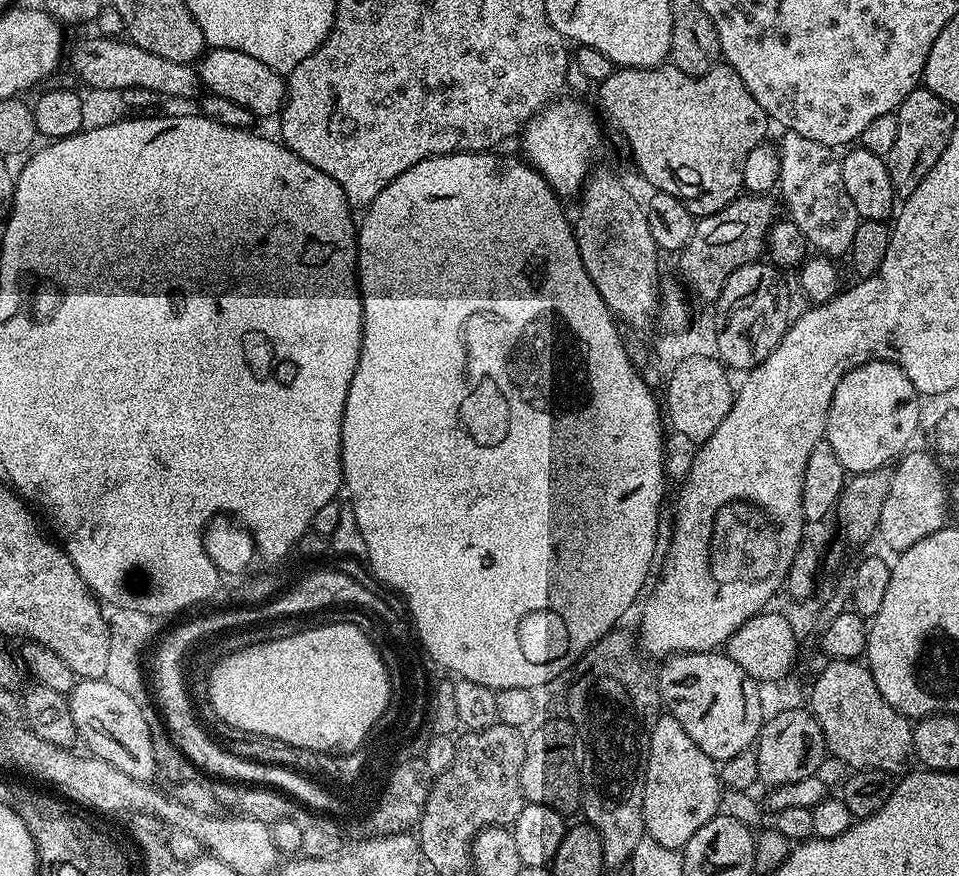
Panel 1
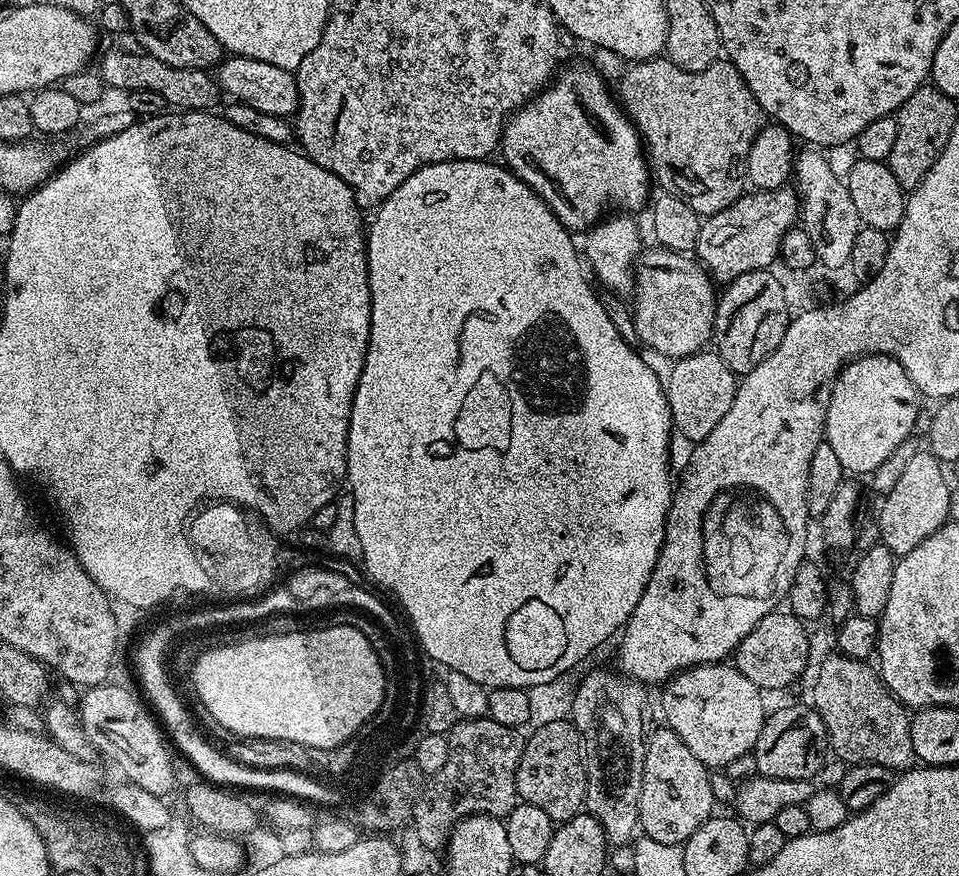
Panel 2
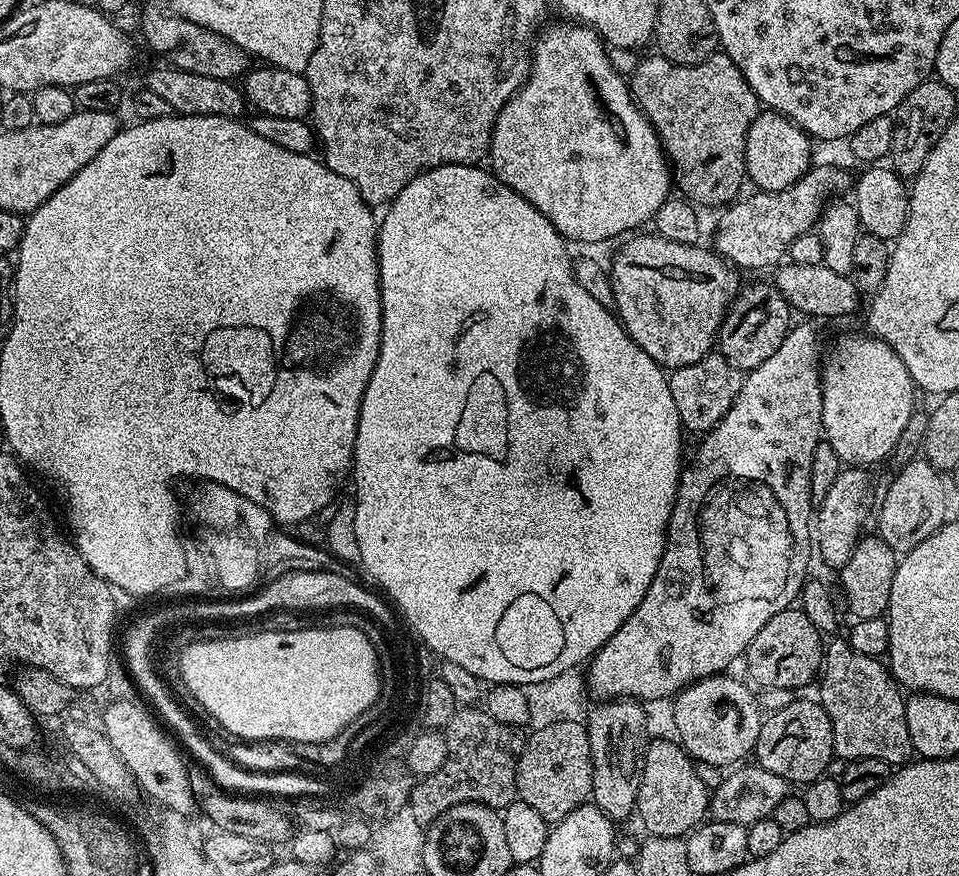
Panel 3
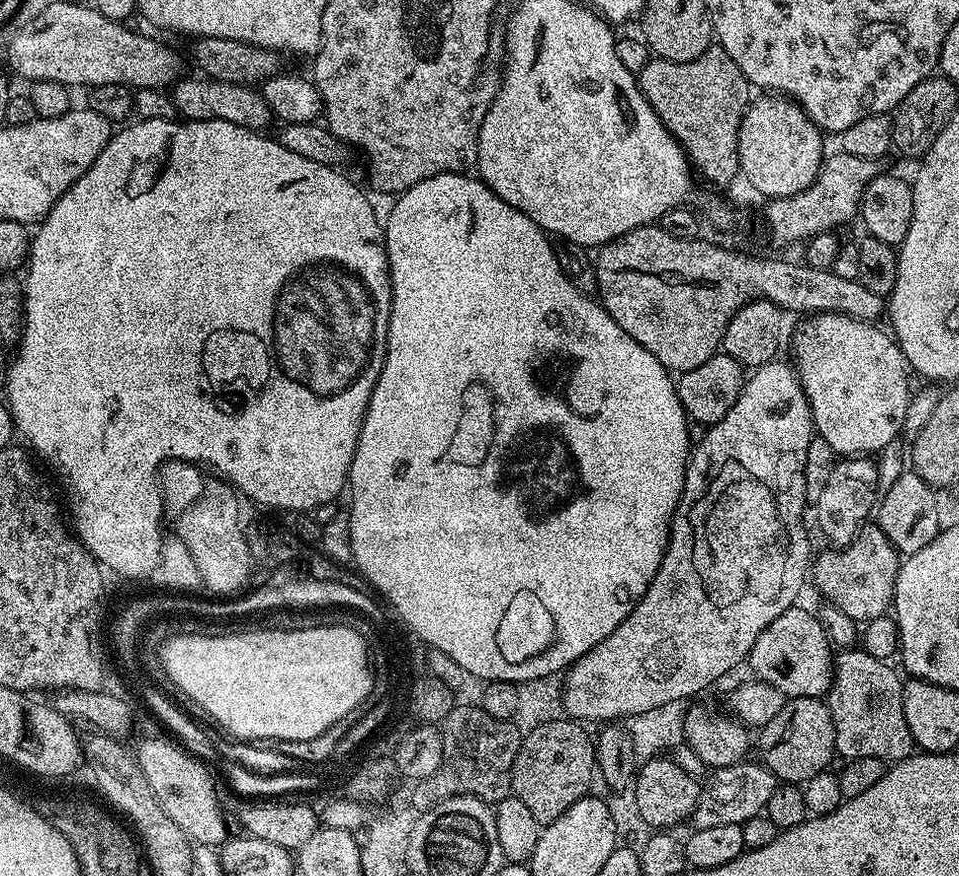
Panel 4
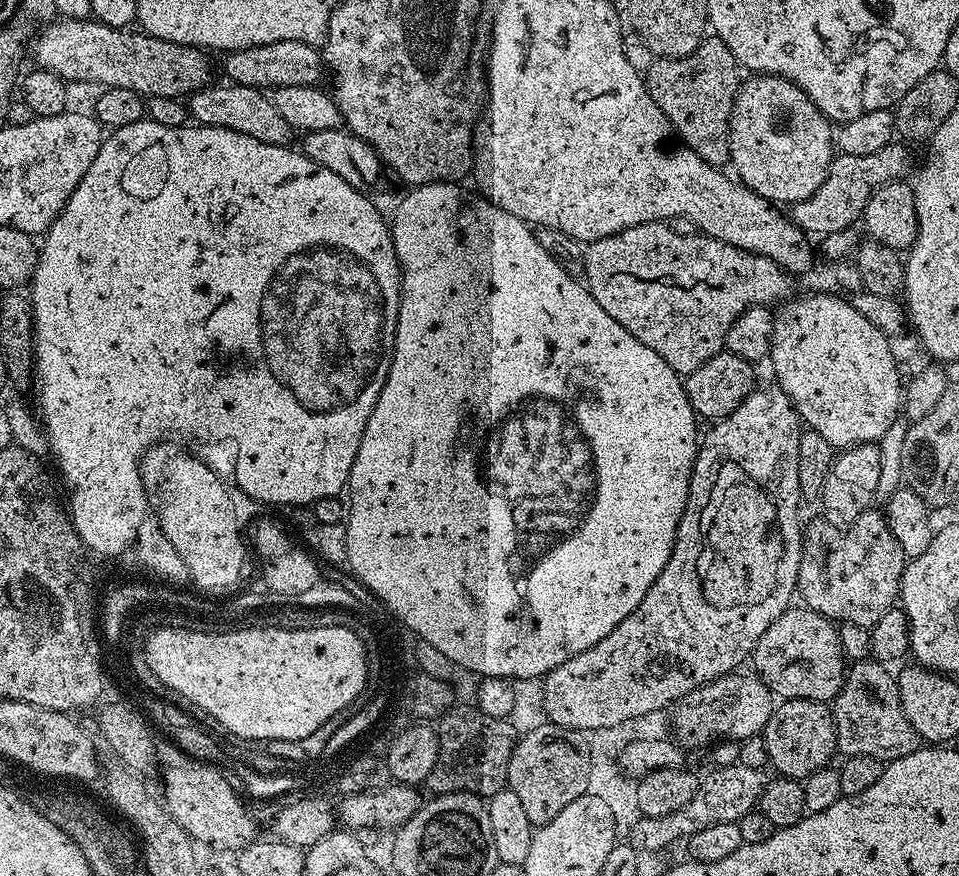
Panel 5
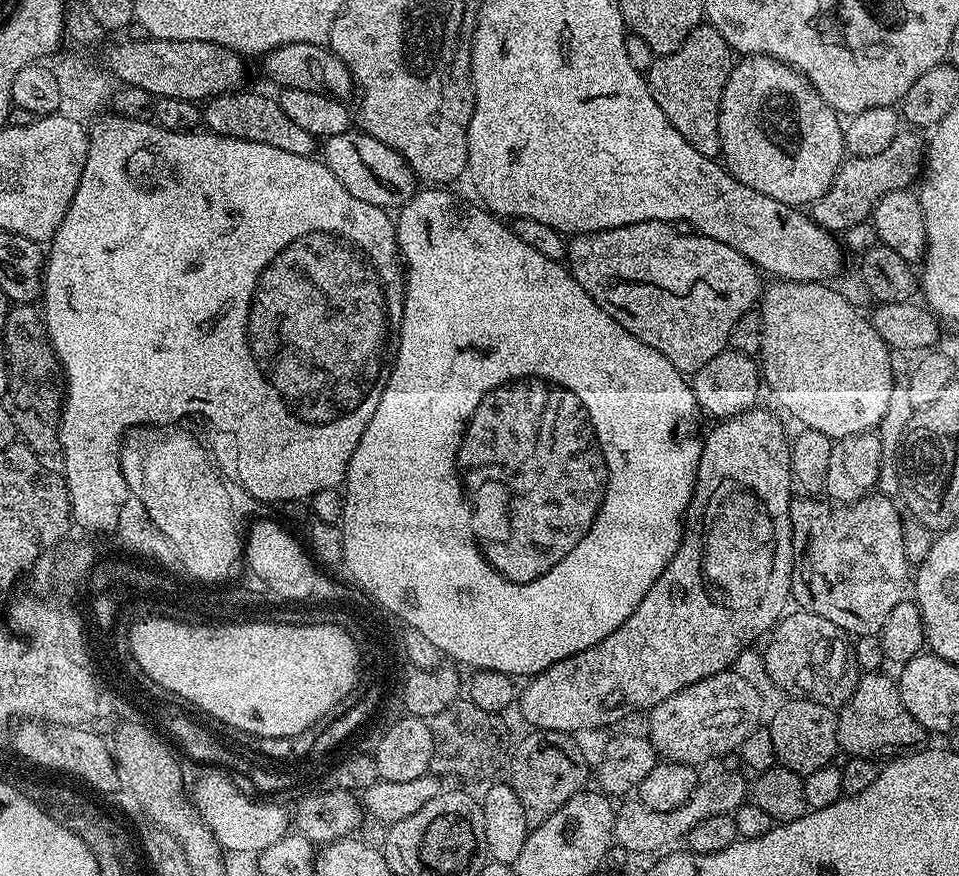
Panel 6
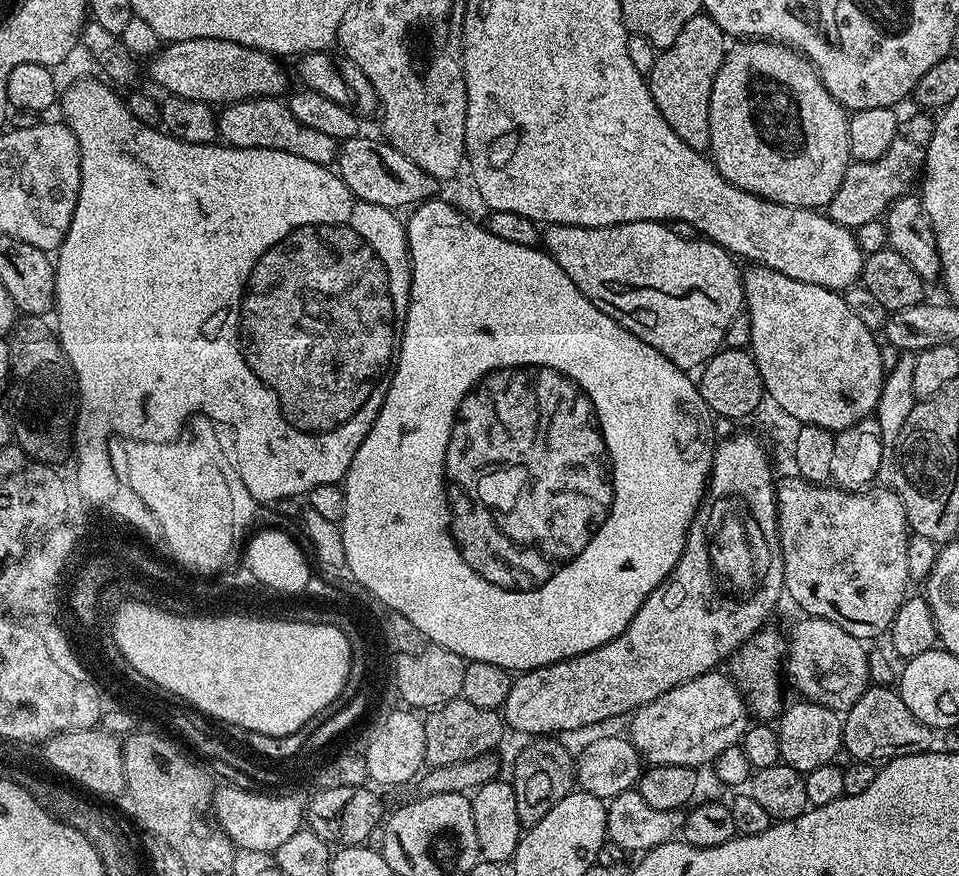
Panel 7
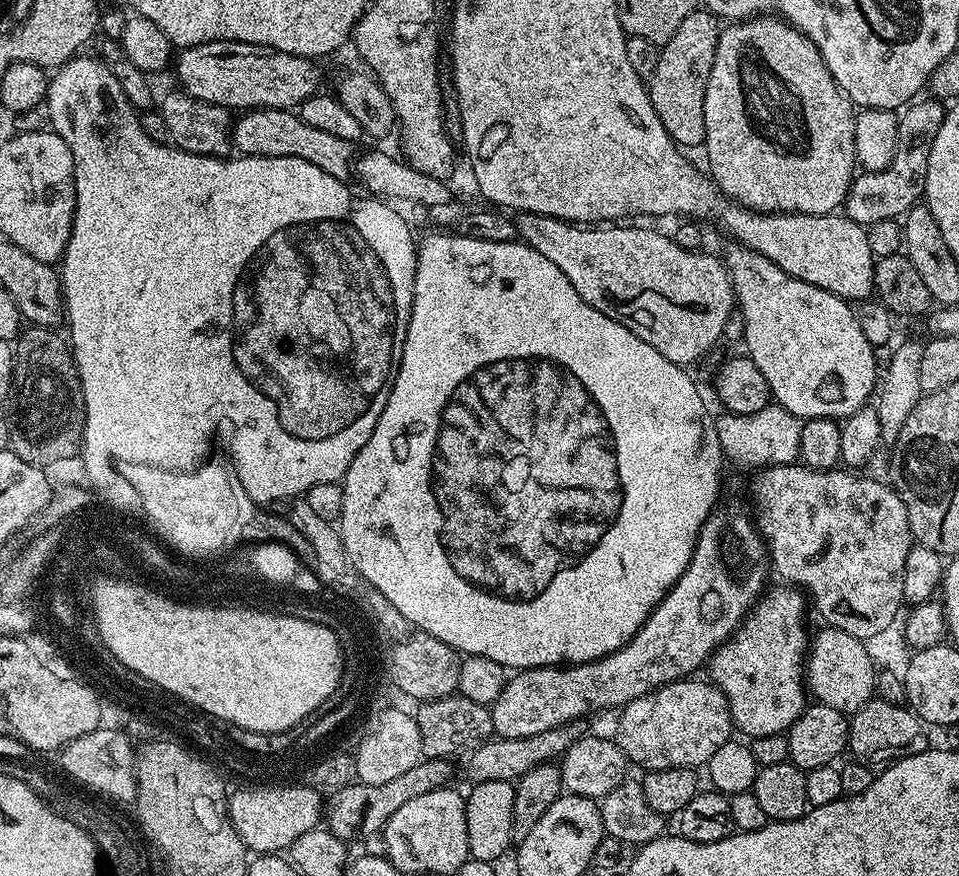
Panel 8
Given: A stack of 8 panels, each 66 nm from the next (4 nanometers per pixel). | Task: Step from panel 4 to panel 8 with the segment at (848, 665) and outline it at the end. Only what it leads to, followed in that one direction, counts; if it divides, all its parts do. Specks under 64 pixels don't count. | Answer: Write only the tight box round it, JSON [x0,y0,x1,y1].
[847,698,930,766]

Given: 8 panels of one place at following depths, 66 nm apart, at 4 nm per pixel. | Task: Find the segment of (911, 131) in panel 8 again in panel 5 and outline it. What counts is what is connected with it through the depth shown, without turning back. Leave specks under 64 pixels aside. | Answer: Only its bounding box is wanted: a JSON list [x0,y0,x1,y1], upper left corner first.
[790,142,912,238]

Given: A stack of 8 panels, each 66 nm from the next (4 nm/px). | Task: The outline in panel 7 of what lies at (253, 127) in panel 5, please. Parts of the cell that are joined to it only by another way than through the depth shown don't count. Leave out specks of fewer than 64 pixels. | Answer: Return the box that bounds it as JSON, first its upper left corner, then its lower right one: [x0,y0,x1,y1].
[216,98,338,166]

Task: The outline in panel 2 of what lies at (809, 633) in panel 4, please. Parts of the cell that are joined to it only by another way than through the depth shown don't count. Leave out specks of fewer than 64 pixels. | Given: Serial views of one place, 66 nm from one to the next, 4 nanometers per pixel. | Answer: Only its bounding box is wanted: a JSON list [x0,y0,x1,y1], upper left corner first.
[734,611,808,690]

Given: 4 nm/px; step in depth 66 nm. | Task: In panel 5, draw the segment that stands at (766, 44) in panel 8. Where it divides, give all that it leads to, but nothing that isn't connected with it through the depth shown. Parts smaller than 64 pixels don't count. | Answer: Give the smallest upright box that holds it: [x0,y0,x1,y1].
[728,74,834,206]

